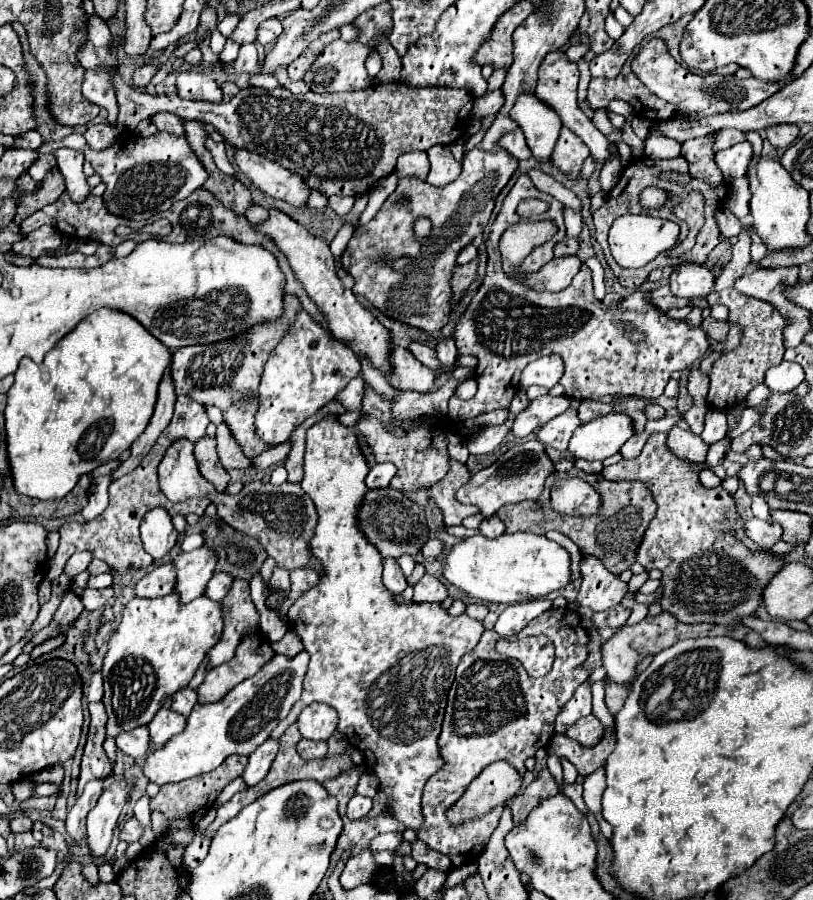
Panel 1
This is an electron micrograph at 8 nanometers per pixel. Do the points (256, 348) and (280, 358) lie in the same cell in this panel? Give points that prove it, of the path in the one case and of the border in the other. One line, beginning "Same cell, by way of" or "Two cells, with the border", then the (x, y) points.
Two cells, with the border (259, 392), (260, 380), (265, 363), (268, 361), (268, 356), (271, 356), (273, 349), (290, 332), (290, 328), (295, 322)

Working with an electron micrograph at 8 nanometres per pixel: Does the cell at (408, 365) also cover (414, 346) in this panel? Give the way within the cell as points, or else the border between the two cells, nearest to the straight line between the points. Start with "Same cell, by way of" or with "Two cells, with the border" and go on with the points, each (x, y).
Two cells, with the border (408, 348), (421, 363), (432, 368), (439, 368), (441, 365)

